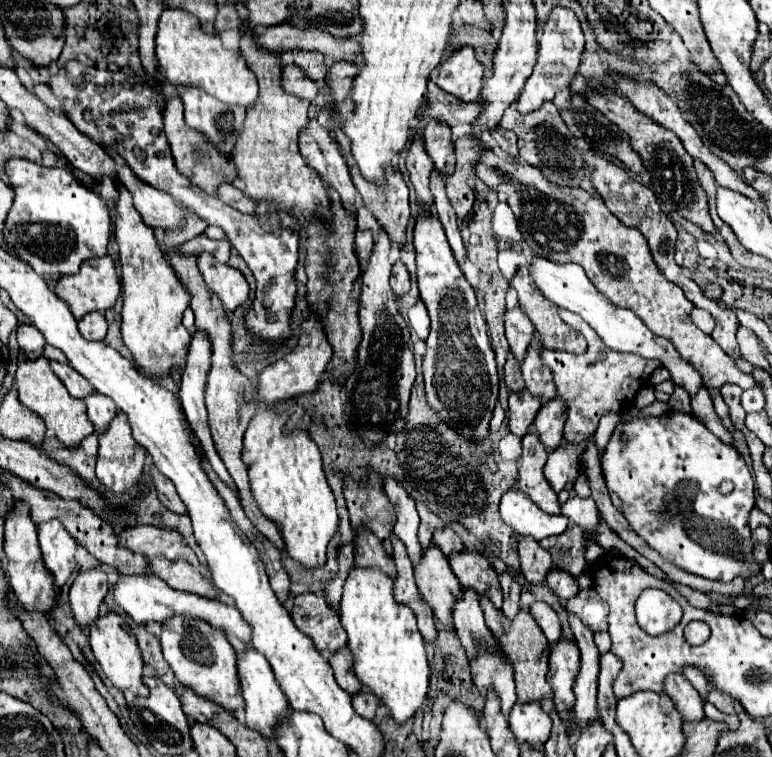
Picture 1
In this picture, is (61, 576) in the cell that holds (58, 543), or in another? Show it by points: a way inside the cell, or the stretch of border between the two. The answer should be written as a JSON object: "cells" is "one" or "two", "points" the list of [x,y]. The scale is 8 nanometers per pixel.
{"cells":"one","points":[[64,573]]}

